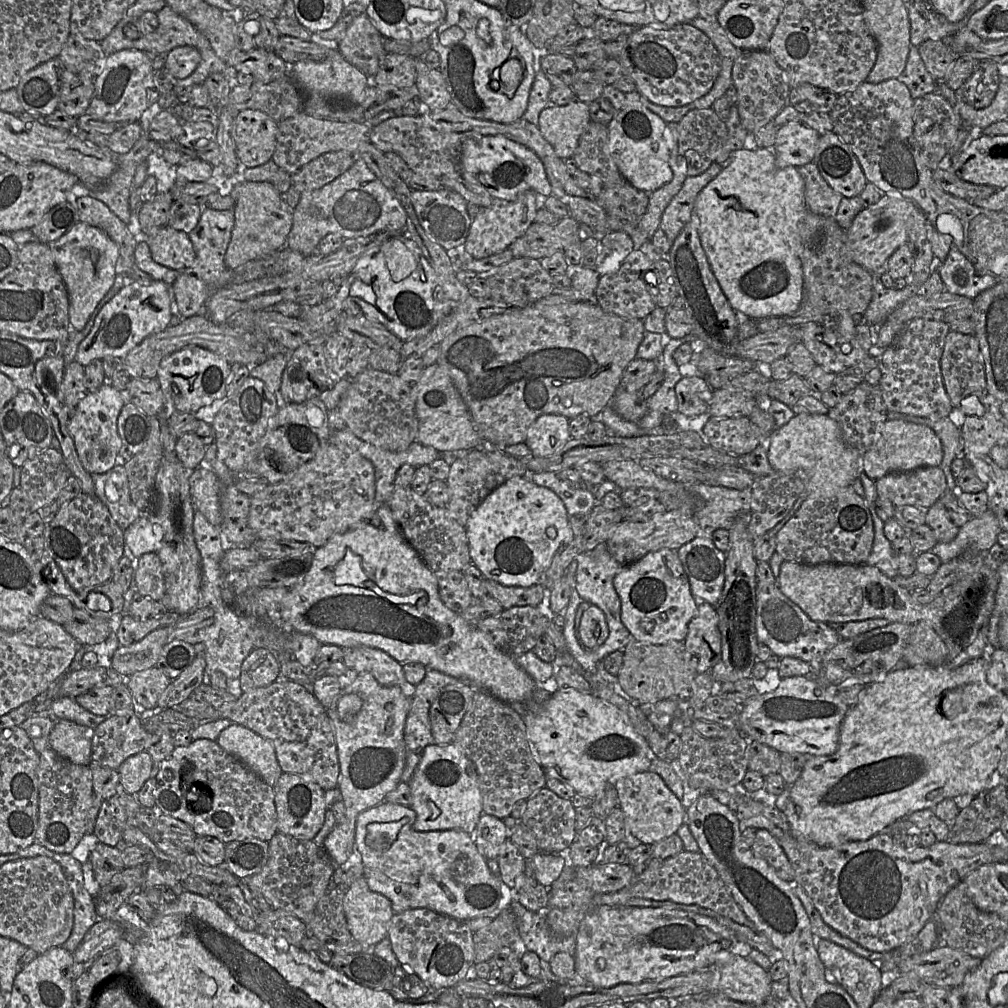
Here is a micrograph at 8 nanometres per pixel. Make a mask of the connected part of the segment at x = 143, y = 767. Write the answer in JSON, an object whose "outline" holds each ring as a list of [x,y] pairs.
{"outline":[[[147,751],[127,758],[117,769],[121,788],[128,794],[137,794],[151,777],[152,767],[152,757]]]}

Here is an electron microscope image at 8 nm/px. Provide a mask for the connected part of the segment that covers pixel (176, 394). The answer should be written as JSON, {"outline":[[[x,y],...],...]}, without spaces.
{"outline":[[[188,345],[164,357],[157,380],[165,396],[165,409],[195,413],[226,394],[230,364],[220,355],[197,345]]]}

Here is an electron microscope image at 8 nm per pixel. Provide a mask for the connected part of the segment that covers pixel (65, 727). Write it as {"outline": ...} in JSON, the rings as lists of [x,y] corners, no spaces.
{"outline":[[[55,720],[49,744],[58,755],[72,763],[89,766],[92,761],[90,732],[75,722]]]}

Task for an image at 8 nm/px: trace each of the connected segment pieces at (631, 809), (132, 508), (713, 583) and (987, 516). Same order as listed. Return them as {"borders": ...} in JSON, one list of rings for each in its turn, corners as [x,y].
{"borders":[[[[648,770],[628,775],[616,782],[615,789],[618,807],[624,814],[626,831],[641,843],[655,844],[675,834],[685,821],[685,808],[681,801],[657,773]]],[[[117,464],[105,473],[91,475],[94,495],[107,506],[113,519],[125,531],[142,515],[142,512],[131,500],[124,464]]],[[[695,537],[677,550],[688,577],[693,596],[715,605],[725,582],[726,553],[714,545],[712,538]]],[[[988,509],[980,517],[972,517],[961,526],[952,541],[938,542],[931,551],[945,563],[966,550],[989,550],[998,544],[997,536],[1001,531],[997,517]]]]}

